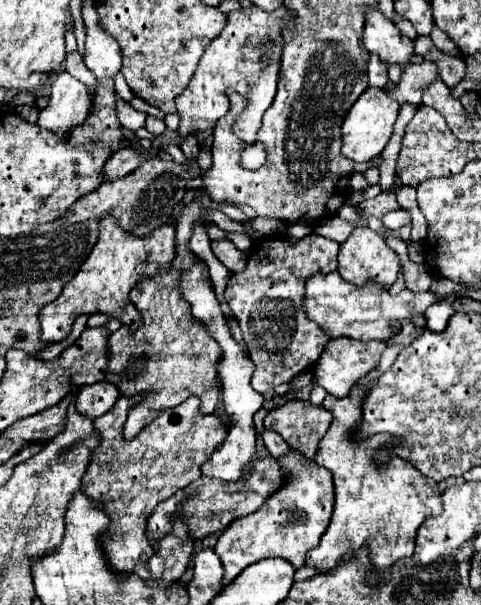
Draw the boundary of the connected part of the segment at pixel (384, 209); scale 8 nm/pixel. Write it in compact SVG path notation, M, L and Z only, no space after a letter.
M395 183L389 191L383 191L383 193L377 195L375 199L367 199L367 201L359 203L359 209L363 211L363 217L373 215L373 217L381 219L385 213L401 209L401 207L397 205L397 193L399 193L399 185Z

